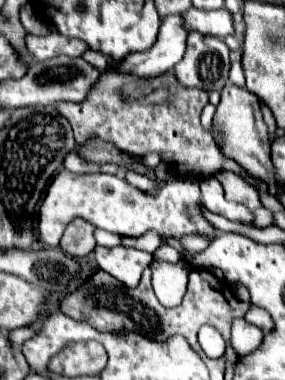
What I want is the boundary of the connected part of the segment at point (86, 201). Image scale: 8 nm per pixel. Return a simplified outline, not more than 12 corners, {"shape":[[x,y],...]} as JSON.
{"shape":[[61,171],[39,209],[39,237],[59,245],[83,217],[99,229],[163,239],[215,229],[199,181],[157,195],[123,175]]}

